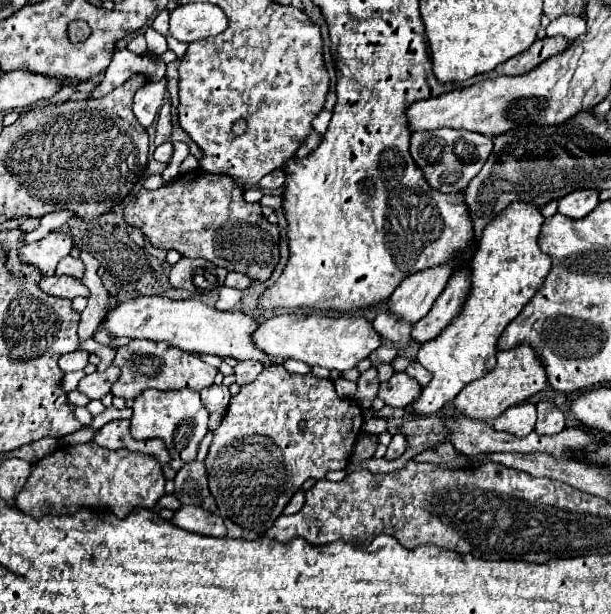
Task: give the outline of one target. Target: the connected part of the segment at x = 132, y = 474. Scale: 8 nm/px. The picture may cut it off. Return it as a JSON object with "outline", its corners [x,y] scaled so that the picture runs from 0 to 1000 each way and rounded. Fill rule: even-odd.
{"outline":[[[141,720],[98,726],[52,756],[43,788],[26,805],[26,824],[56,844],[72,840],[72,834],[65,834],[69,827],[85,827],[98,837],[131,824],[180,831],[200,844],[223,824],[252,827],[268,805],[268,788],[265,762],[249,743],[219,739],[213,733],[173,733],[154,720]]]}

